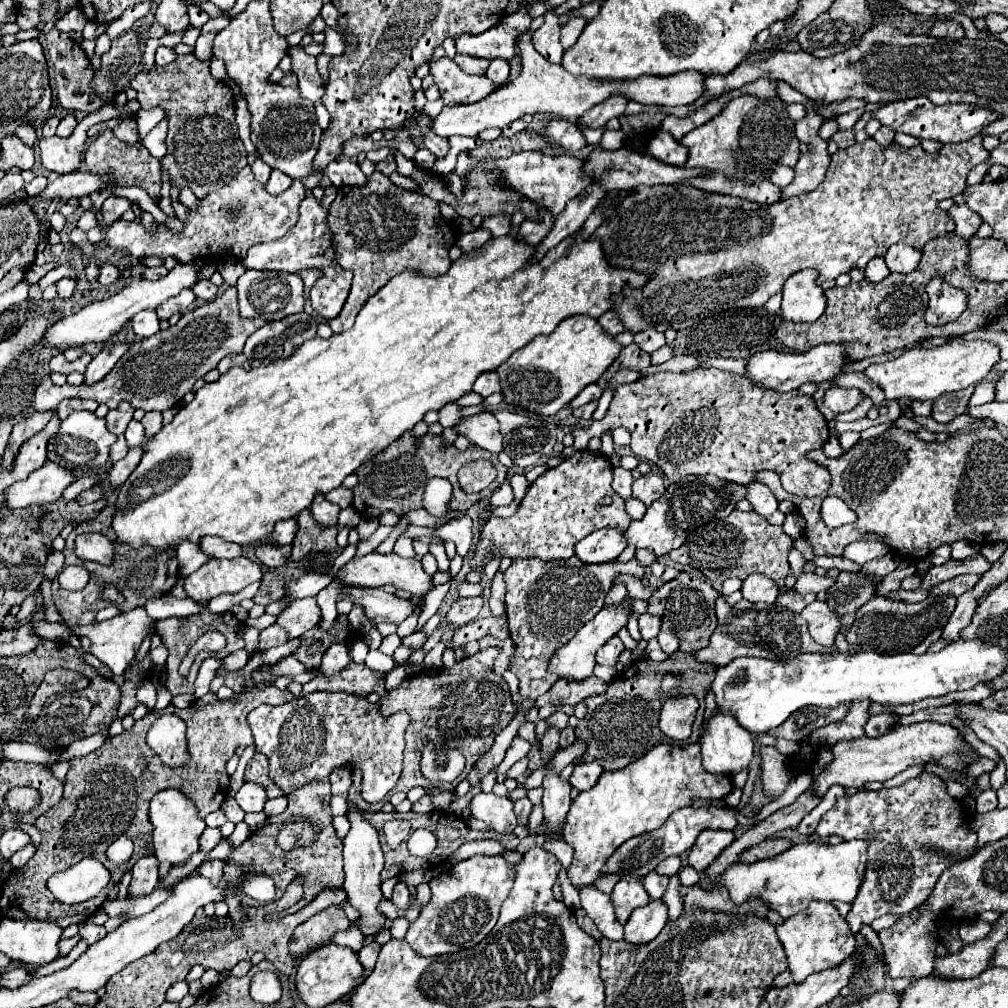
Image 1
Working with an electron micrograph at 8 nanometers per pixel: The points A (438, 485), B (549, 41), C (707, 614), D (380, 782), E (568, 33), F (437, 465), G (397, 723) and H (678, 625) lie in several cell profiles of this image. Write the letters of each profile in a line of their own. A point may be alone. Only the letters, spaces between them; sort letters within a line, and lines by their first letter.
A
B
C H
D G
E
F

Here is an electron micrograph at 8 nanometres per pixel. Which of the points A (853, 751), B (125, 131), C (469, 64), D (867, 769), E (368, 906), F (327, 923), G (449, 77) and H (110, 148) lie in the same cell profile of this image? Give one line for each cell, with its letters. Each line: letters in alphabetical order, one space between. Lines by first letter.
A D
B
C
E
F
G
H

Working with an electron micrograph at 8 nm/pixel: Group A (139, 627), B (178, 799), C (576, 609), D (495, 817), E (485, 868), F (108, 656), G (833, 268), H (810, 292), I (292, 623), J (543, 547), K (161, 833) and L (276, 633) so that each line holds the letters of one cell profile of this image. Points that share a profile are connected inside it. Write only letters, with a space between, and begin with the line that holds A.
A F
B K
C
D
E
G
H
I
J
L

